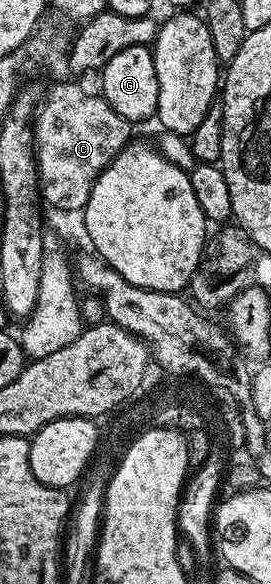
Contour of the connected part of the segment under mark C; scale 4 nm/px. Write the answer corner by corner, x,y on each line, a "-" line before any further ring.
61,81
58,85
53,85
49,89
49,94
44,94
43,104
38,108
35,114
35,120
33,122
33,135
35,138
35,144
37,147
37,174
41,177
41,196
44,204
49,205
53,209
62,209
65,213
77,213
80,214
84,210
87,199
91,199
91,187
95,187
95,179
99,179
99,175
104,171
108,165
115,160
119,155
119,151
124,149
131,140
130,122
123,119
123,115
119,115
119,111
115,111
115,107
111,107
106,103
104,97
98,95
96,92
88,93
81,85
76,85
73,81

